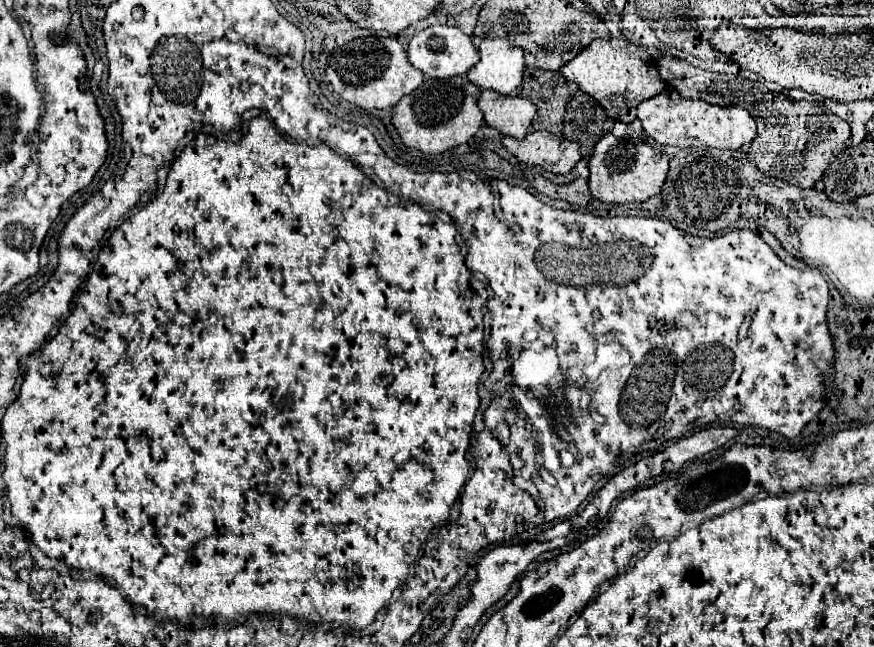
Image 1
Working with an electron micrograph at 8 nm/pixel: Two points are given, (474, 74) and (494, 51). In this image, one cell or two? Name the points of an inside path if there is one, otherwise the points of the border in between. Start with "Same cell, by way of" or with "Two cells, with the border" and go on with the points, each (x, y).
Same cell, by way of (484, 67)

